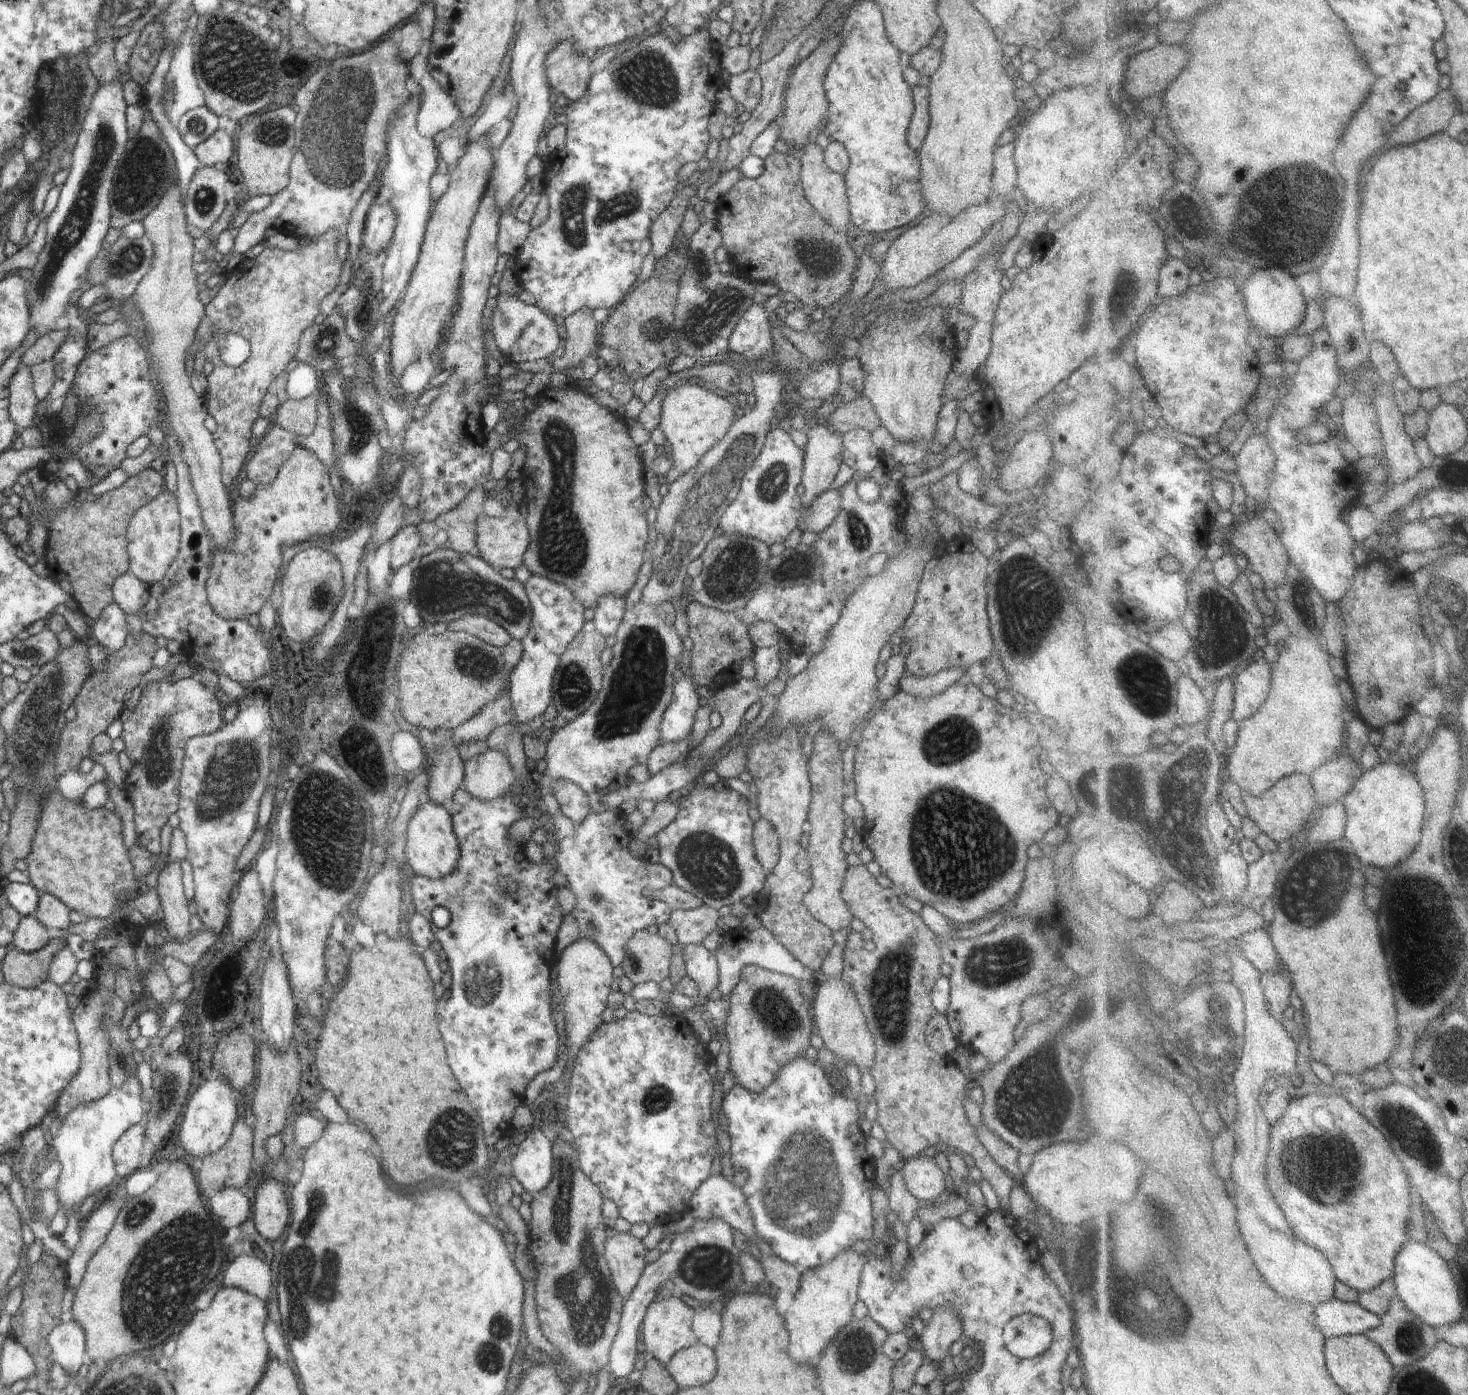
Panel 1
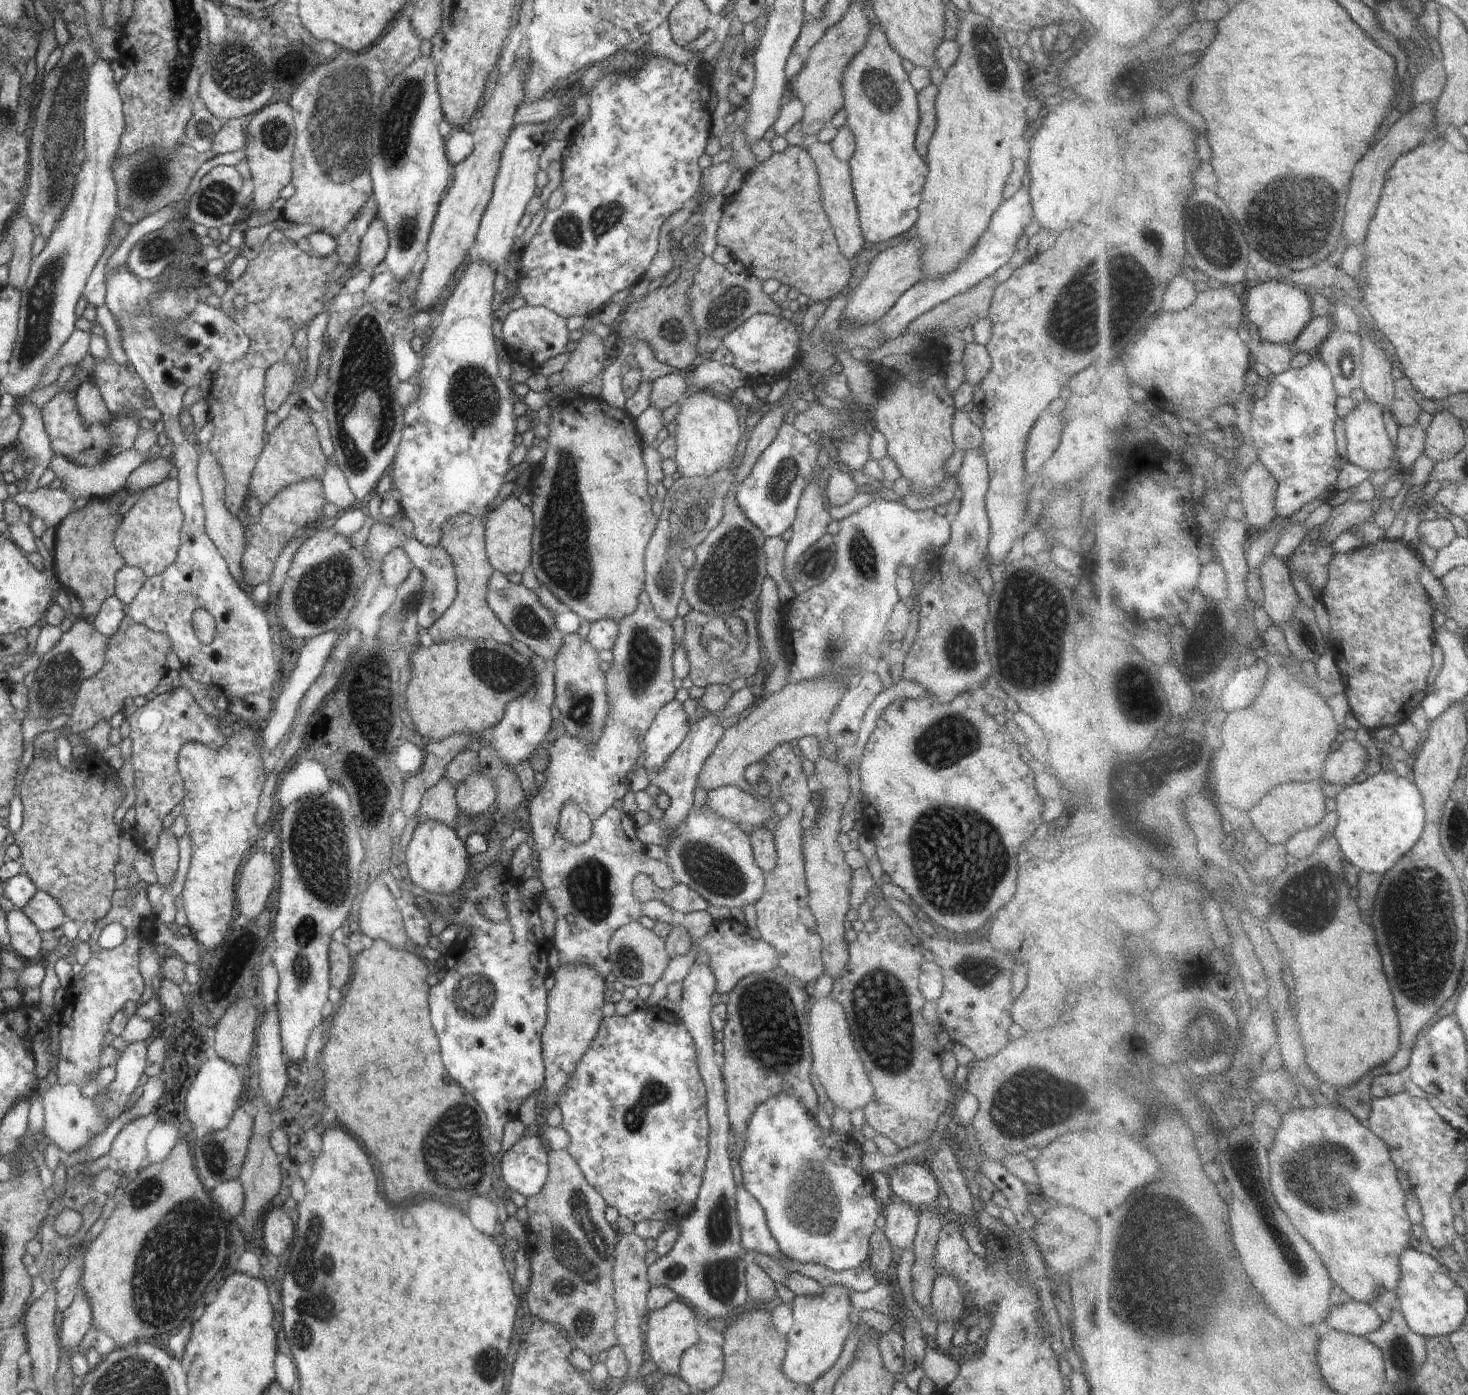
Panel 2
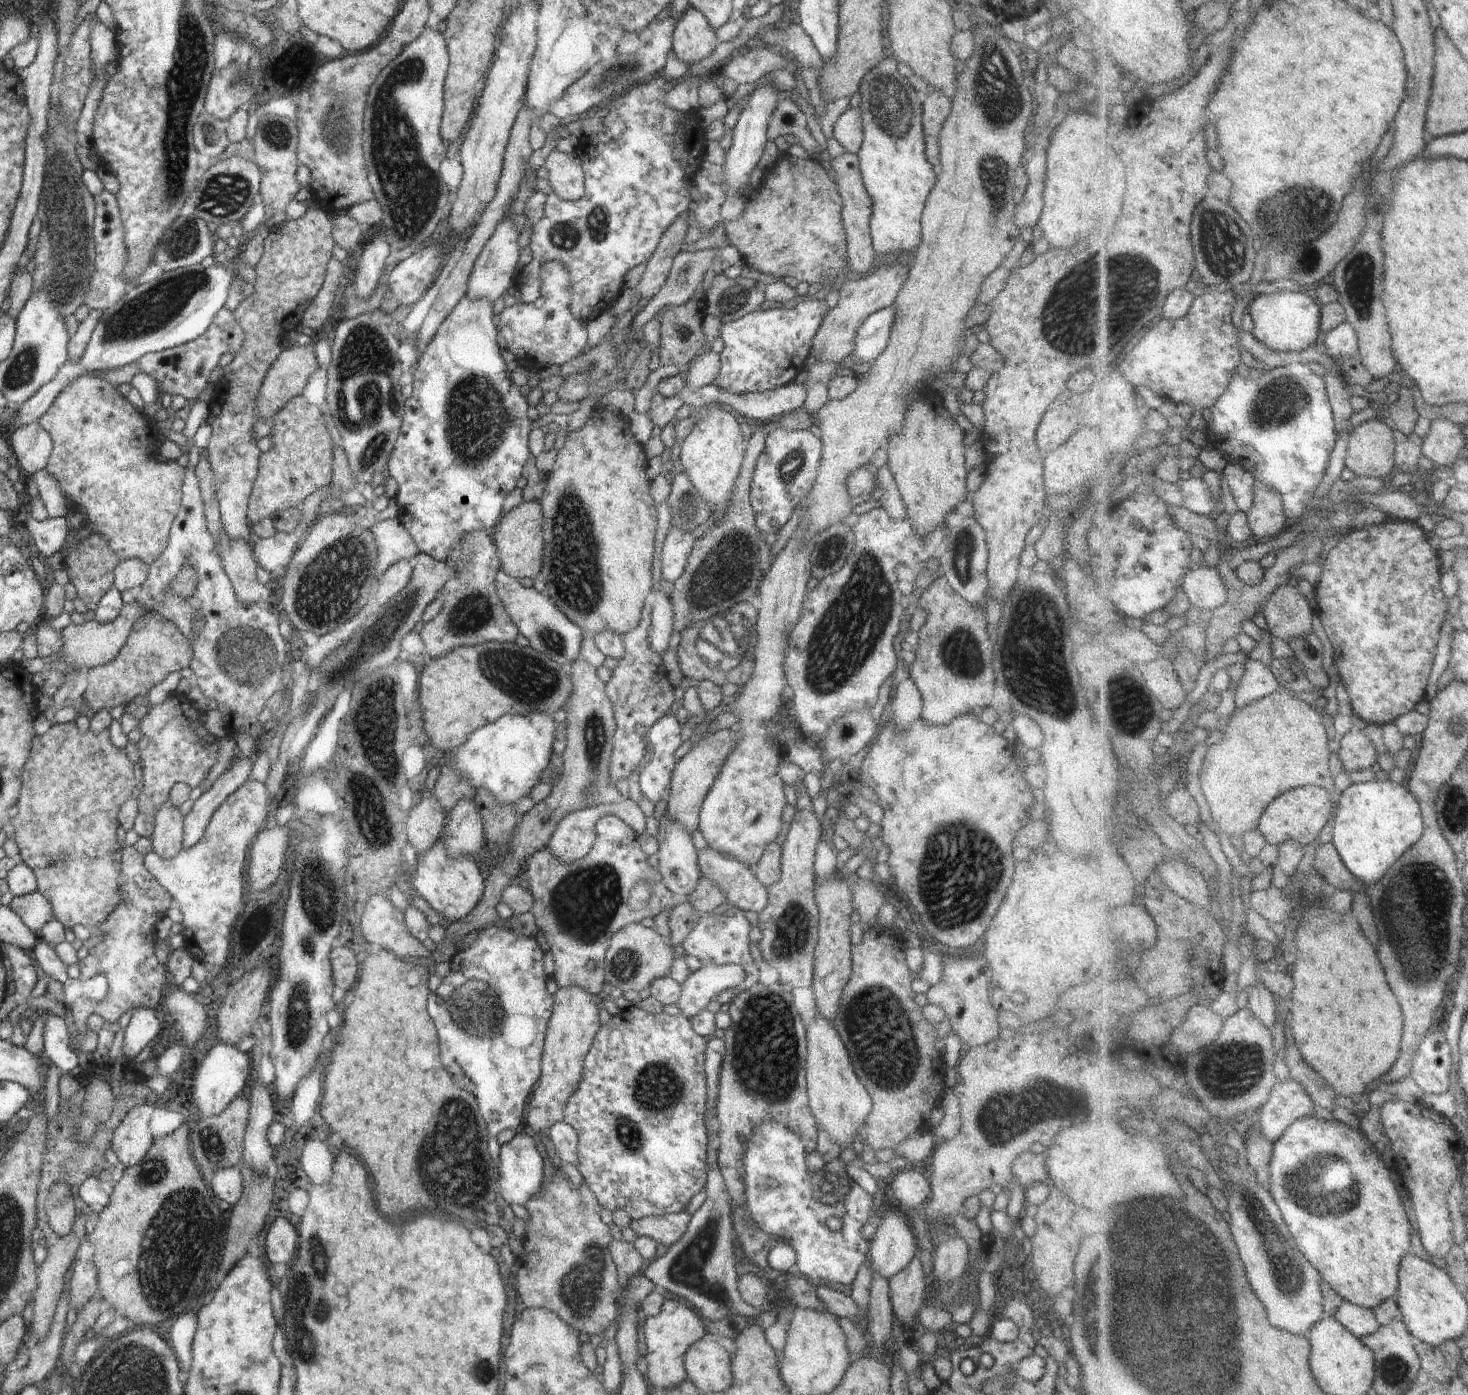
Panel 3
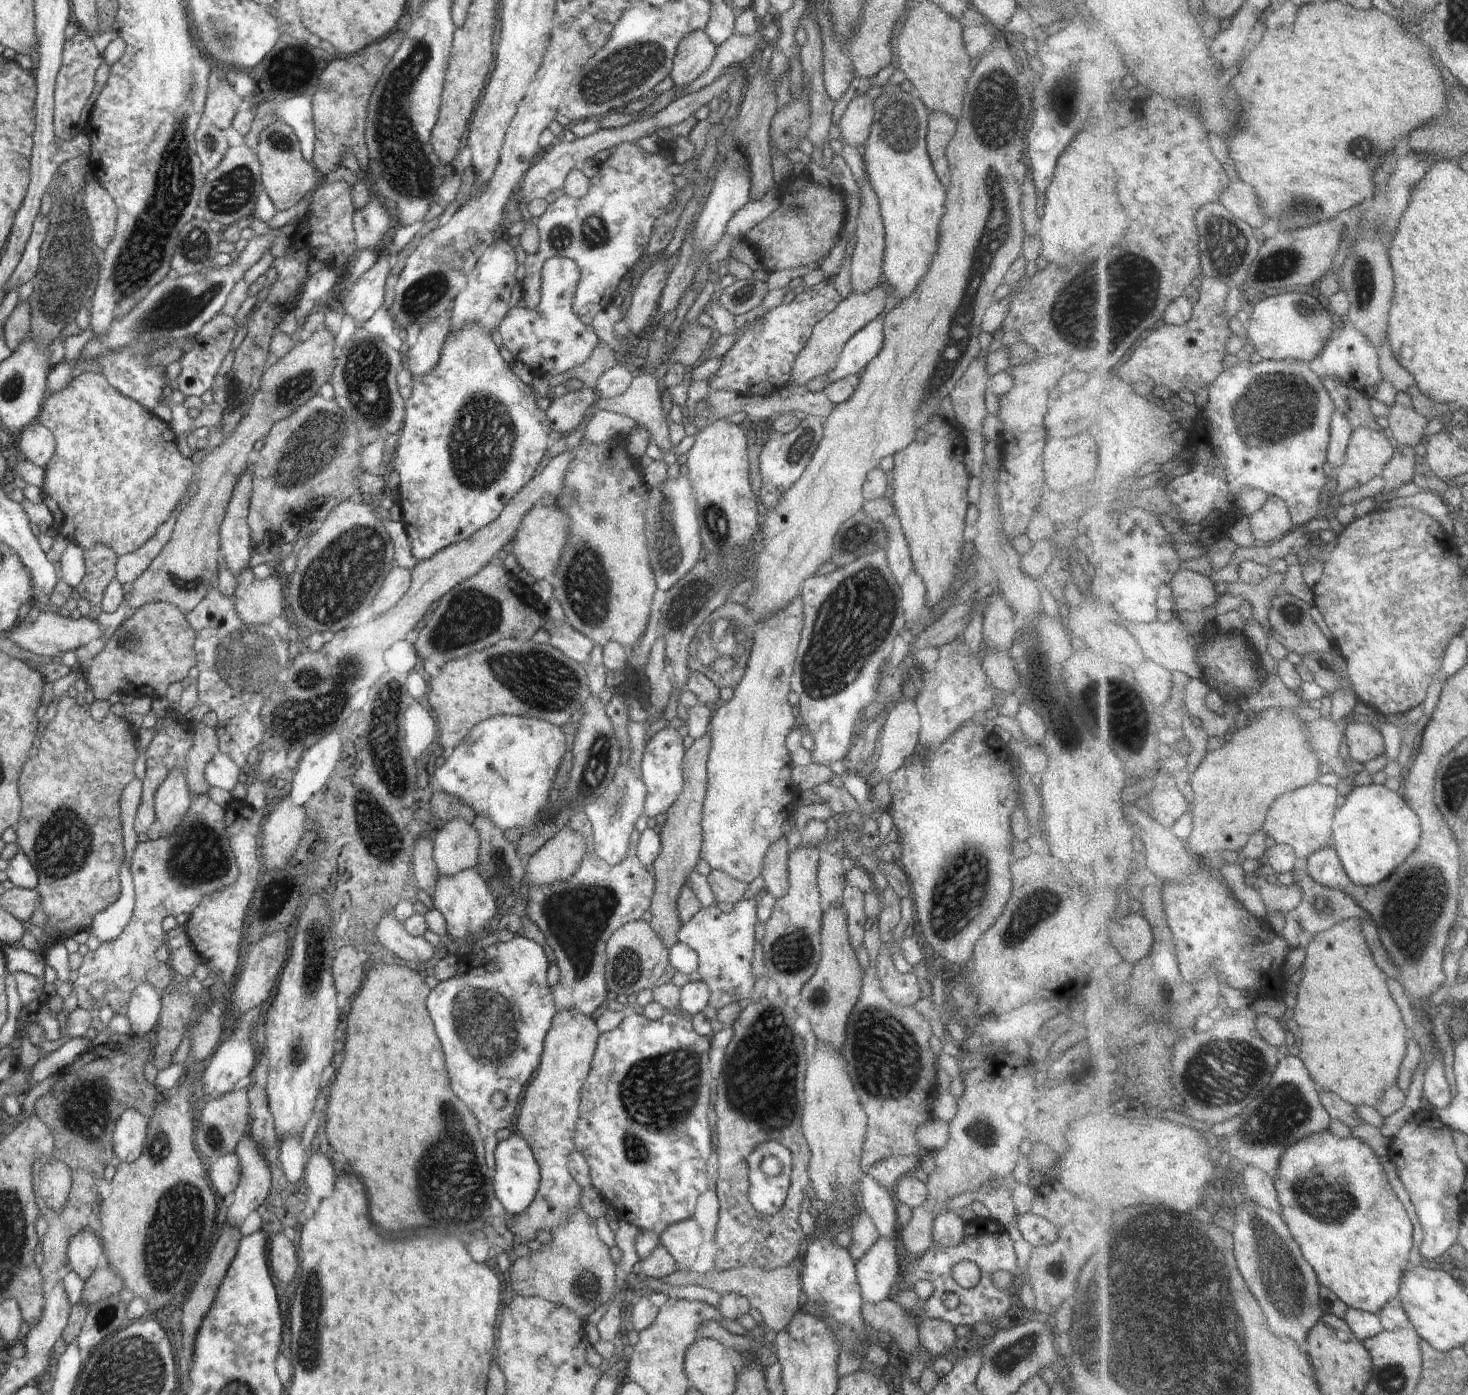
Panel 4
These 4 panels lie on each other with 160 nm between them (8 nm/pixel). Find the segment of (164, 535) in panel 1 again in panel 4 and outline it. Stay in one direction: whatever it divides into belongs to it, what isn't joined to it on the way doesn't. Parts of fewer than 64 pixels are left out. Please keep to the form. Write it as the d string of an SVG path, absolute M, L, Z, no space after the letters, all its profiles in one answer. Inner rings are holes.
M87 371L85 374L80 374L80 376L74 378L64 390L60 390L56 394L49 394L46 391L44 396L43 406L36 422L48 428L54 434L56 440L56 452L54 452L54 456L50 458L50 462L46 466L44 486L42 486L43 504L52 514L53 527L58 534L62 534L82 550L90 550L94 544L104 544L118 557L134 552L142 544L146 544L148 540L151 540L152 536L156 535L158 528L168 520L180 502L183 501L183 497L187 495L189 486L194 479L193 476L197 471L197 467L191 462L190 458L187 459L180 454L180 450L176 447L176 435L168 423L160 420L154 413L142 407L138 402L116 391L116 388L113 388L101 373Z

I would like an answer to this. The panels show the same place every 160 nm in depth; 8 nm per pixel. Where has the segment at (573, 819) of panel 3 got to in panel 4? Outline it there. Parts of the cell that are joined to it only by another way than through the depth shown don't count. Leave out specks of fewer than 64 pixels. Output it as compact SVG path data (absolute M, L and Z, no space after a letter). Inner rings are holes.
M564 827L528 860L524 880L529 886L548 886L568 880L578 872L585 849L584 838Z

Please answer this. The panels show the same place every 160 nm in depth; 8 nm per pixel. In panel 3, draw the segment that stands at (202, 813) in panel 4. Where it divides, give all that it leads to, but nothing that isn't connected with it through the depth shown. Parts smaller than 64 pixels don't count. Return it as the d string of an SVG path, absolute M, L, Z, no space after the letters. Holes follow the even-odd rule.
M124 847L121 856L121 874L119 881L119 891L123 901L109 914L109 917L98 924L99 929L105 933L103 941L96 943L84 959L78 961L80 975L78 980L87 981L96 975L104 975L108 983L108 992L106 996L98 1002L76 1002L76 1004L68 1005L68 1009L72 1012L74 1017L74 1024L76 1028L77 1039L80 1042L84 1039L87 1031L87 1020L90 1015L98 1015L107 1022L113 1024L119 1022L119 1018L131 1006L144 1006L149 1009L155 1009L159 1005L159 1000L162 997L162 989L164 983L170 981L168 972L165 970L165 965L160 964L156 959L154 953L154 942L157 939L156 935L156 922L166 916L166 911L172 908L174 900L172 895L156 880L151 872L144 866L144 855L138 853L134 847Z

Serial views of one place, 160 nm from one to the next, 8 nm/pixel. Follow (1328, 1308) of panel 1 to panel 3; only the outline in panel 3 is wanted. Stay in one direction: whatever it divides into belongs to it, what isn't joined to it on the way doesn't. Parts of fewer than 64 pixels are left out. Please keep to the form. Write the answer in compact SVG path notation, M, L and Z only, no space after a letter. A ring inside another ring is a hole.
M1345 1299L1344 1304L1338 1309L1336 1318L1361 1339L1376 1334L1382 1328L1374 1309L1366 1308L1348 1299Z

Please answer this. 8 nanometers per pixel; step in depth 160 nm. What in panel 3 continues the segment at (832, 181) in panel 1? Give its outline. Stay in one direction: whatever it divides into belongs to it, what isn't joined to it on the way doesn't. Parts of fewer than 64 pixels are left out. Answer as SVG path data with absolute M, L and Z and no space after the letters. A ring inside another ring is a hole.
M844 153L836 158L829 158L830 166L834 170L837 191L843 202L841 203L841 223L845 232L847 246L848 270L857 274L866 274L866 271L876 260L876 252L873 249L870 238L869 220L871 217L871 196L864 188L861 179L859 160L856 155Z

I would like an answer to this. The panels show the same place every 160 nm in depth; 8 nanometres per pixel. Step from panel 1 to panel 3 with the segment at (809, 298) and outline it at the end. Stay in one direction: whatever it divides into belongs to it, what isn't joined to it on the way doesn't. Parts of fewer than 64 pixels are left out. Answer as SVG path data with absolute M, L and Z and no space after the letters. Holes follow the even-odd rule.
M812 156L779 157L775 165L766 170L756 198L746 199L741 216L733 221L722 220L727 244L740 252L744 264L775 279L790 276L809 285L826 279L831 285L835 278L848 271L841 223L843 200L833 179Z

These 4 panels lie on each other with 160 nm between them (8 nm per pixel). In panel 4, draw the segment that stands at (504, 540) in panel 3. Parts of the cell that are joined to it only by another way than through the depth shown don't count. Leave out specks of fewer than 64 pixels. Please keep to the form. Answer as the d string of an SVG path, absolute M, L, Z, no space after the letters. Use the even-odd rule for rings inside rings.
M541 503L534 506L530 512L524 514L520 528L508 547L516 558L516 562L536 580L550 578L554 572L557 572L560 556L562 556L564 548L566 548L566 540L568 540L570 522L568 522L566 514L568 512L564 512L563 508L558 507L557 504L549 506Z

